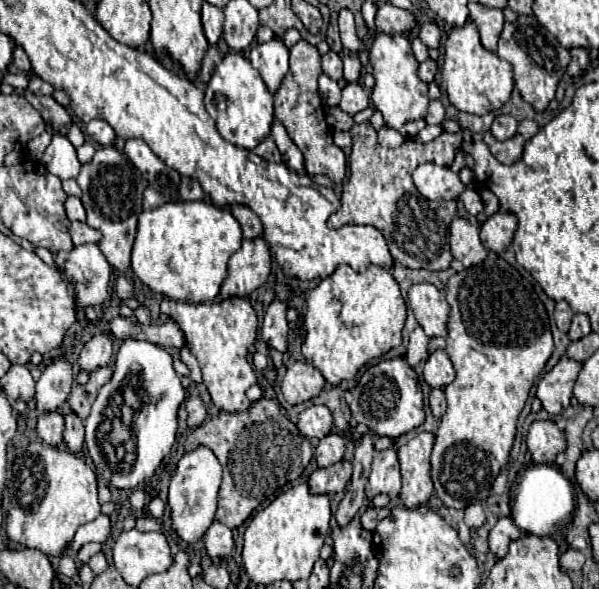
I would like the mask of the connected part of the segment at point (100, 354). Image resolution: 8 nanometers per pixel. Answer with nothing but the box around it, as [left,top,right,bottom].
[78,333,112,373]

